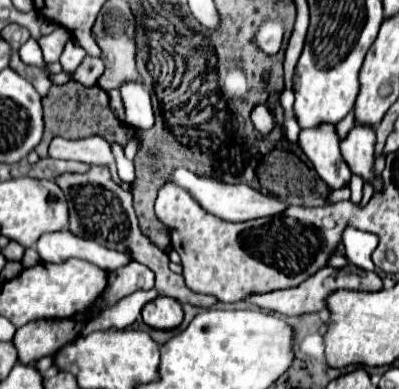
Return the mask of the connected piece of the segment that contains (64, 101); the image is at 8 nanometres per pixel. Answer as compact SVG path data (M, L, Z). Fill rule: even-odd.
M65 83L65 85L53 85L49 93L43 97L43 109L45 109L45 135L41 141L41 147L37 147L37 155L41 159L47 157L47 147L53 137L65 137L65 139L81 139L81 137L91 137L91 135L101 135L109 143L121 143L123 147L127 145L127 139L117 137L113 129L123 129L123 125L115 119L115 115L107 109L107 93L97 89L97 87L83 87L79 83ZM71 109L71 113L69 113Z

